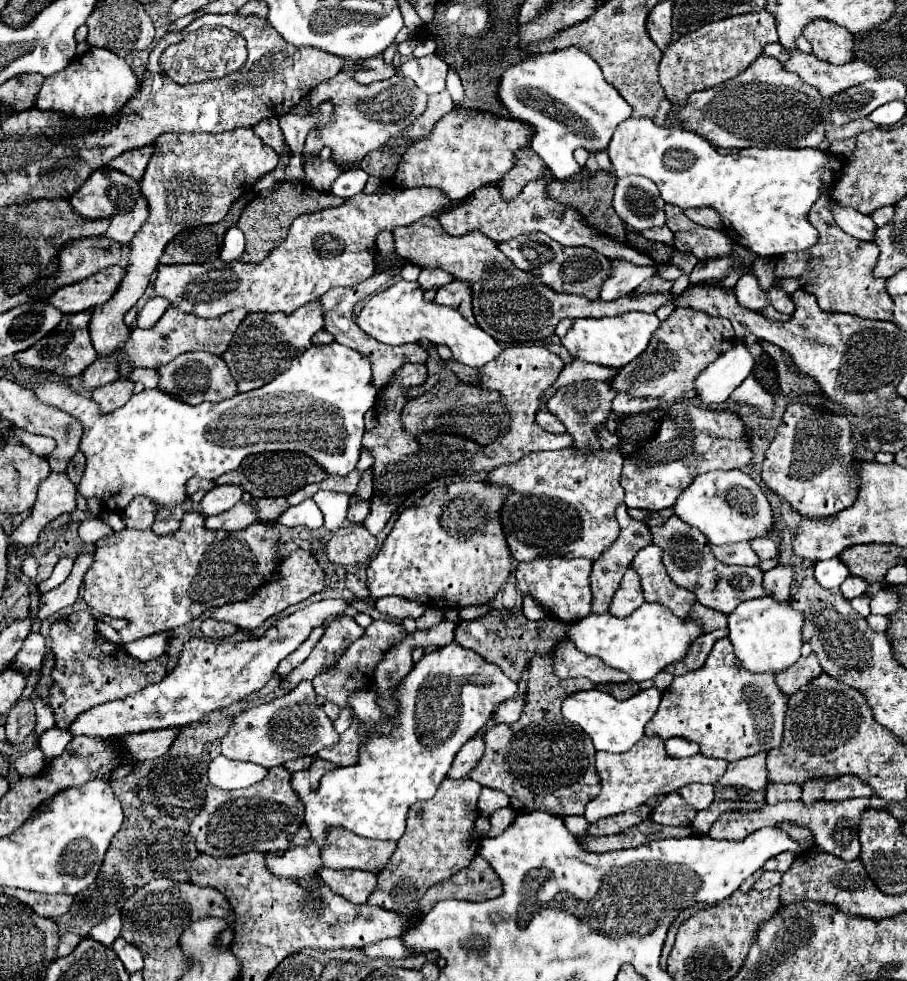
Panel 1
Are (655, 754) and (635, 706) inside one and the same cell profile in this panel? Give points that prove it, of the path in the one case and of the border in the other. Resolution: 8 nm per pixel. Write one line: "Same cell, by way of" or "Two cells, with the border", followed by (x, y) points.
Two cells, with the border (597, 751), (607, 751), (608, 753), (615, 754), (625, 753), (630, 751), (644, 736)

